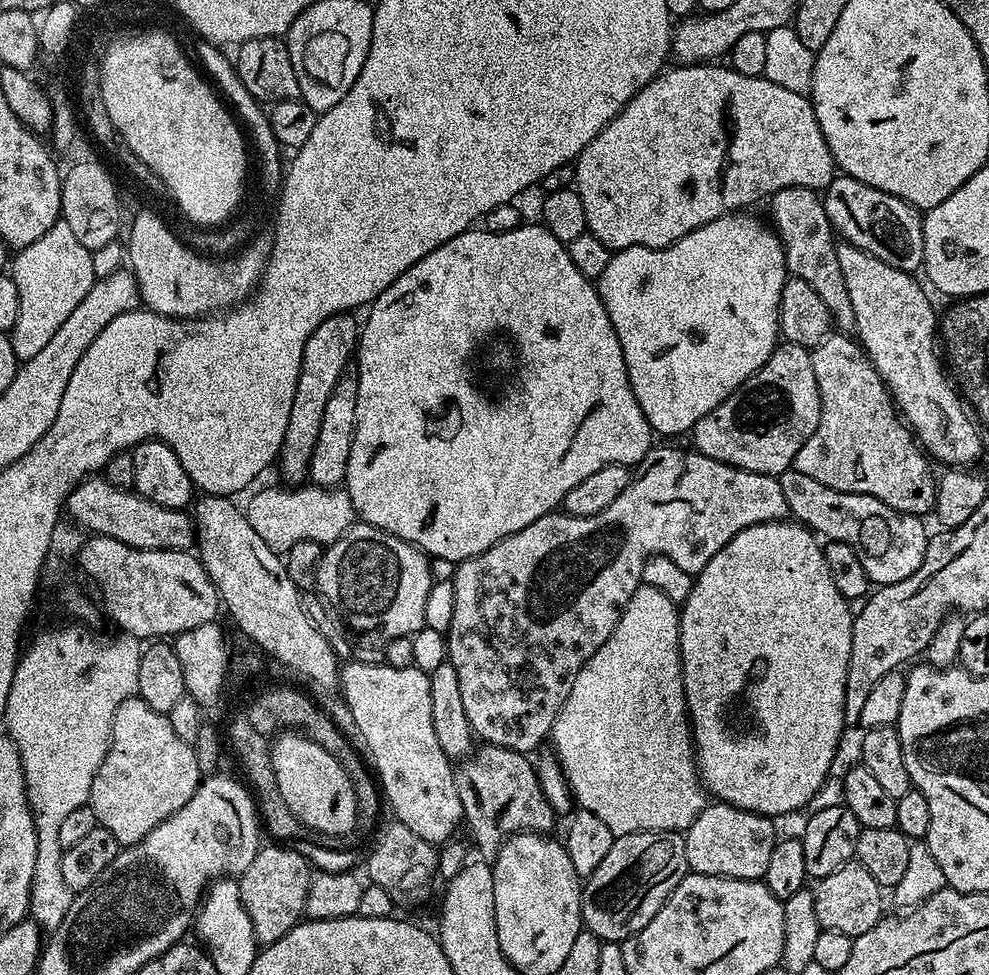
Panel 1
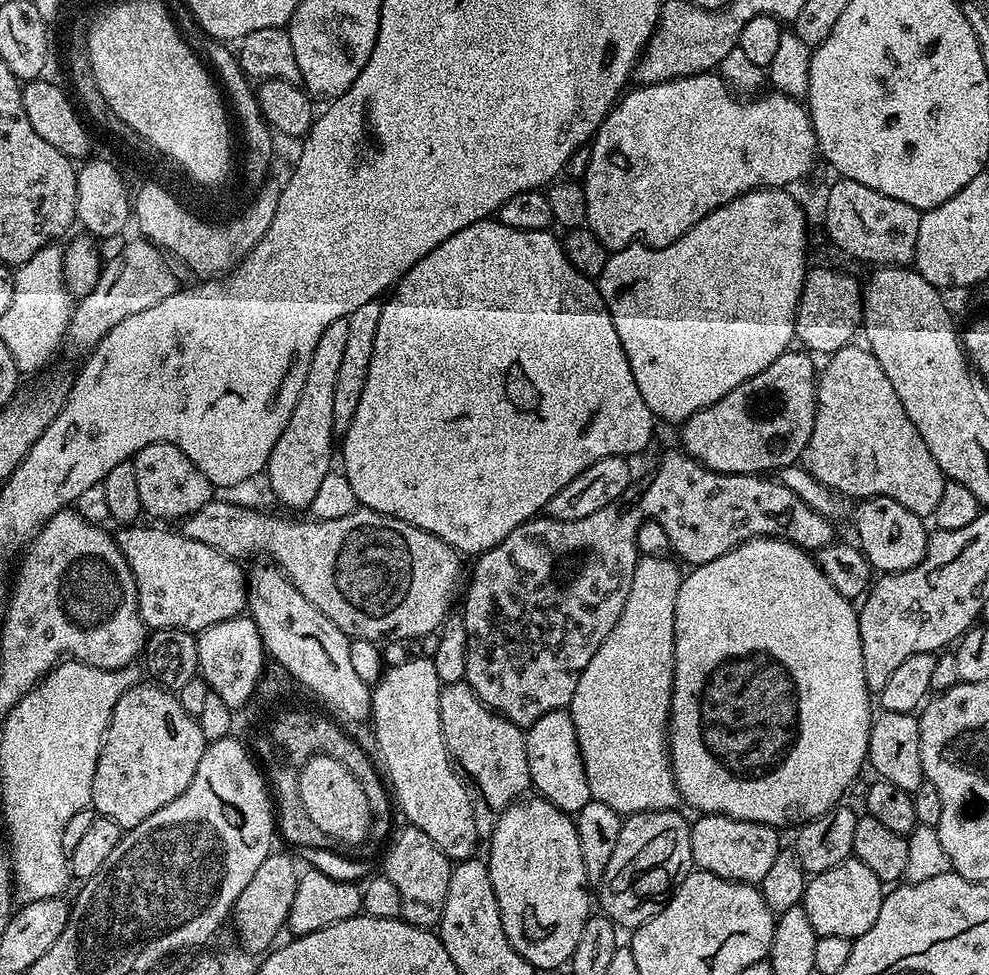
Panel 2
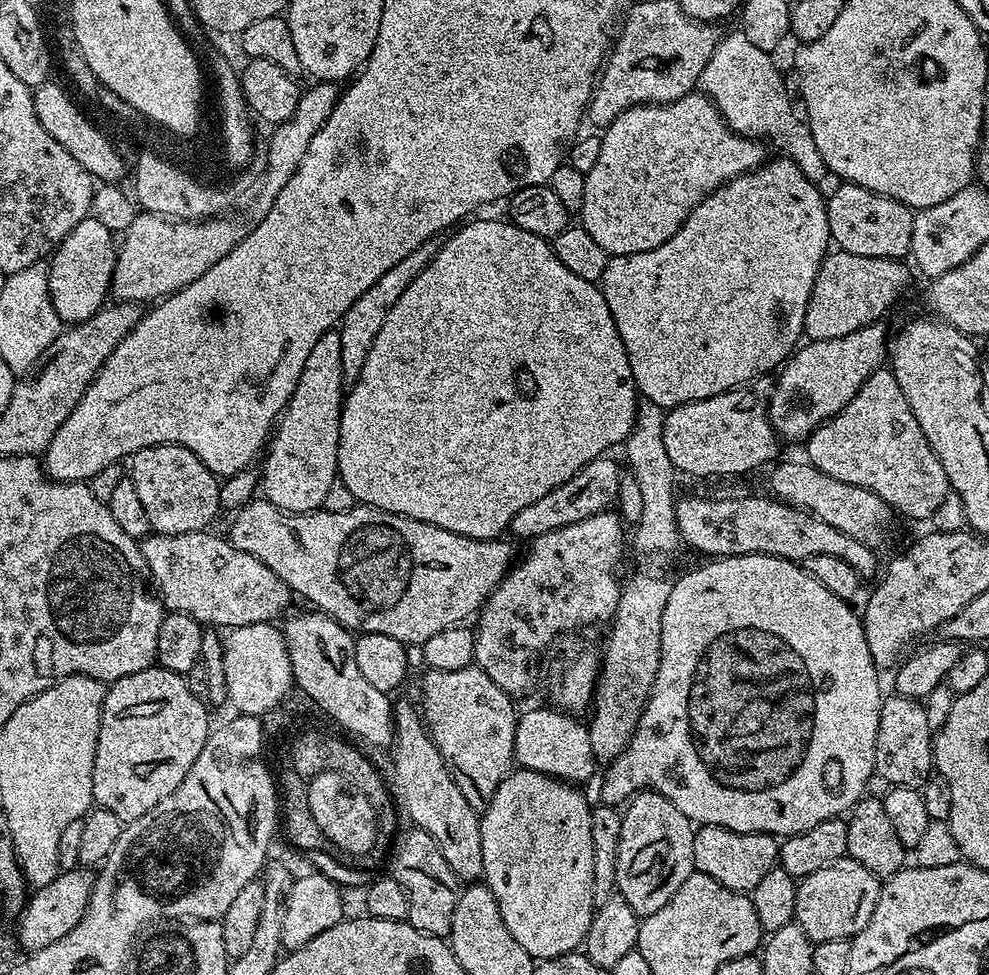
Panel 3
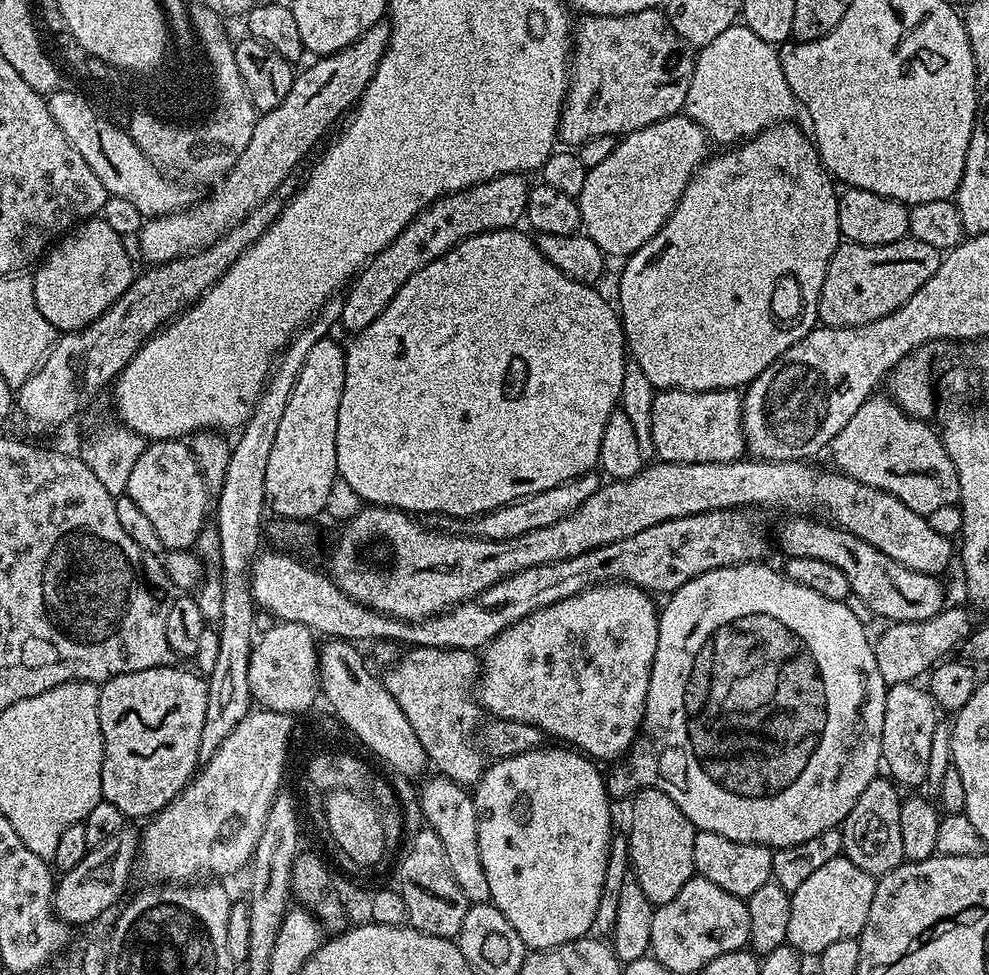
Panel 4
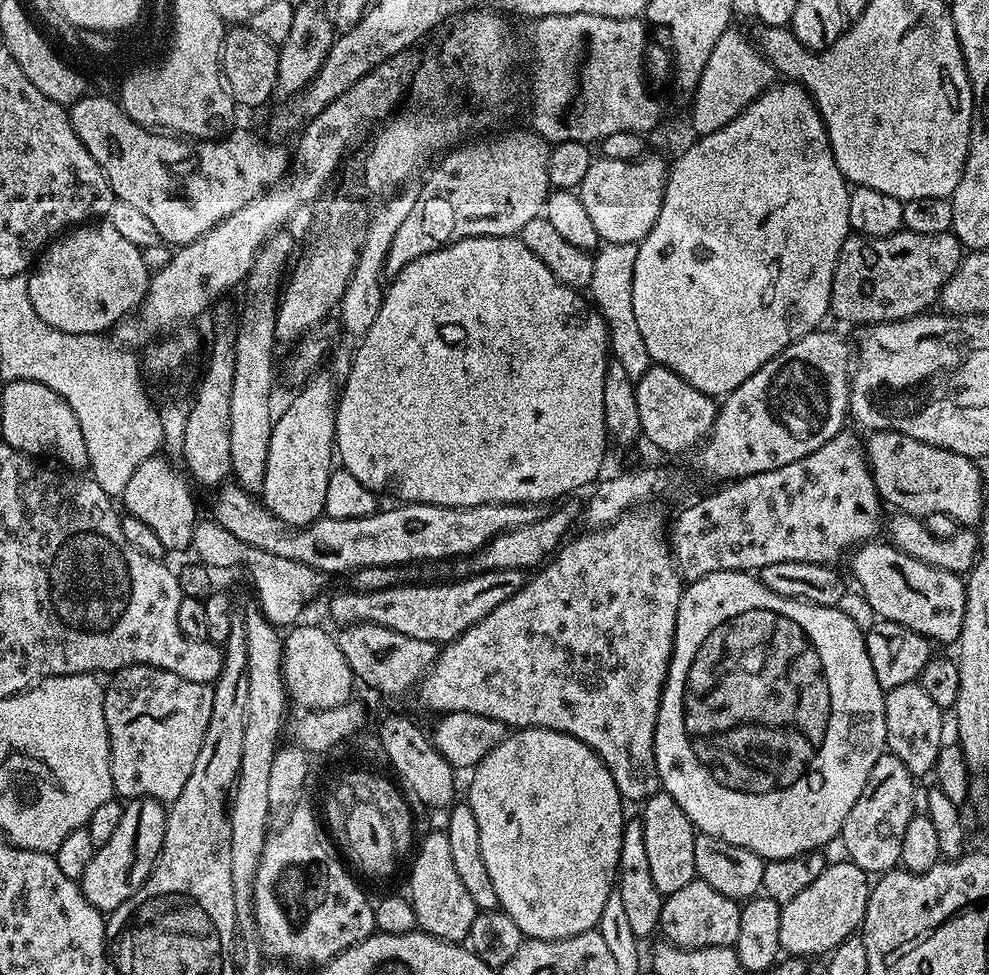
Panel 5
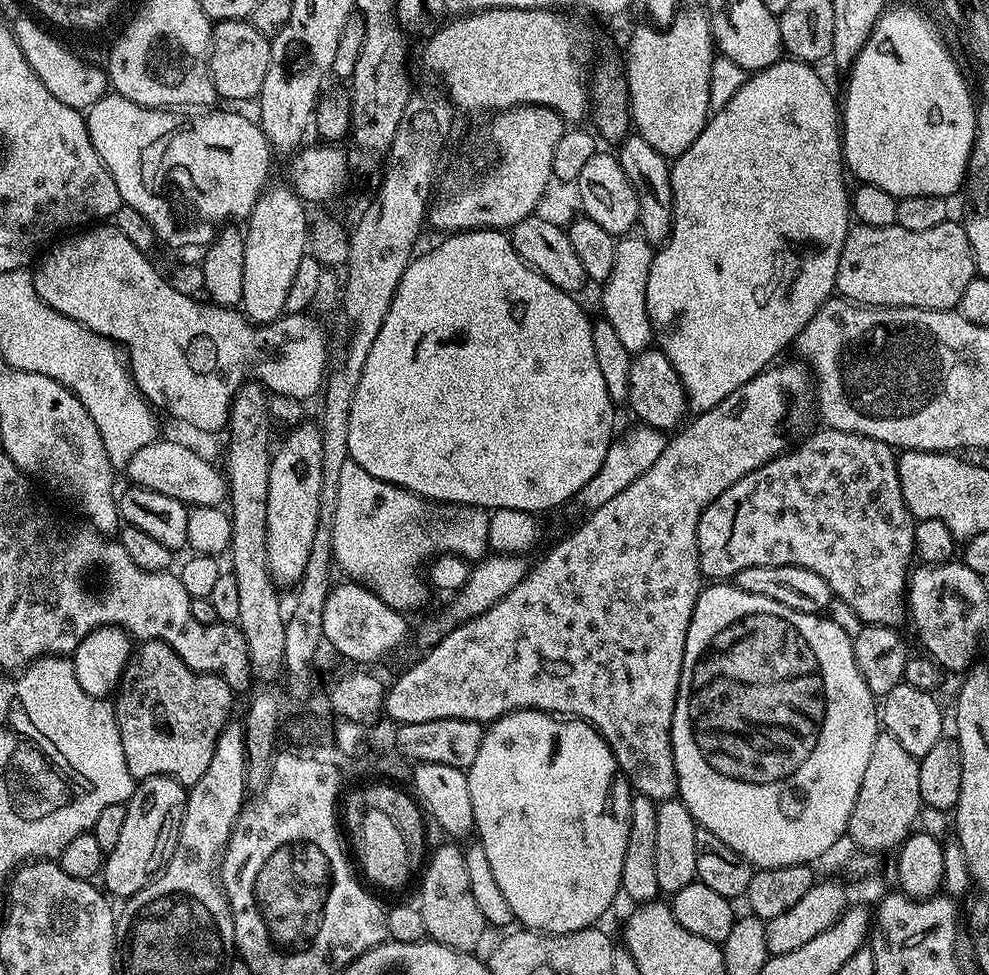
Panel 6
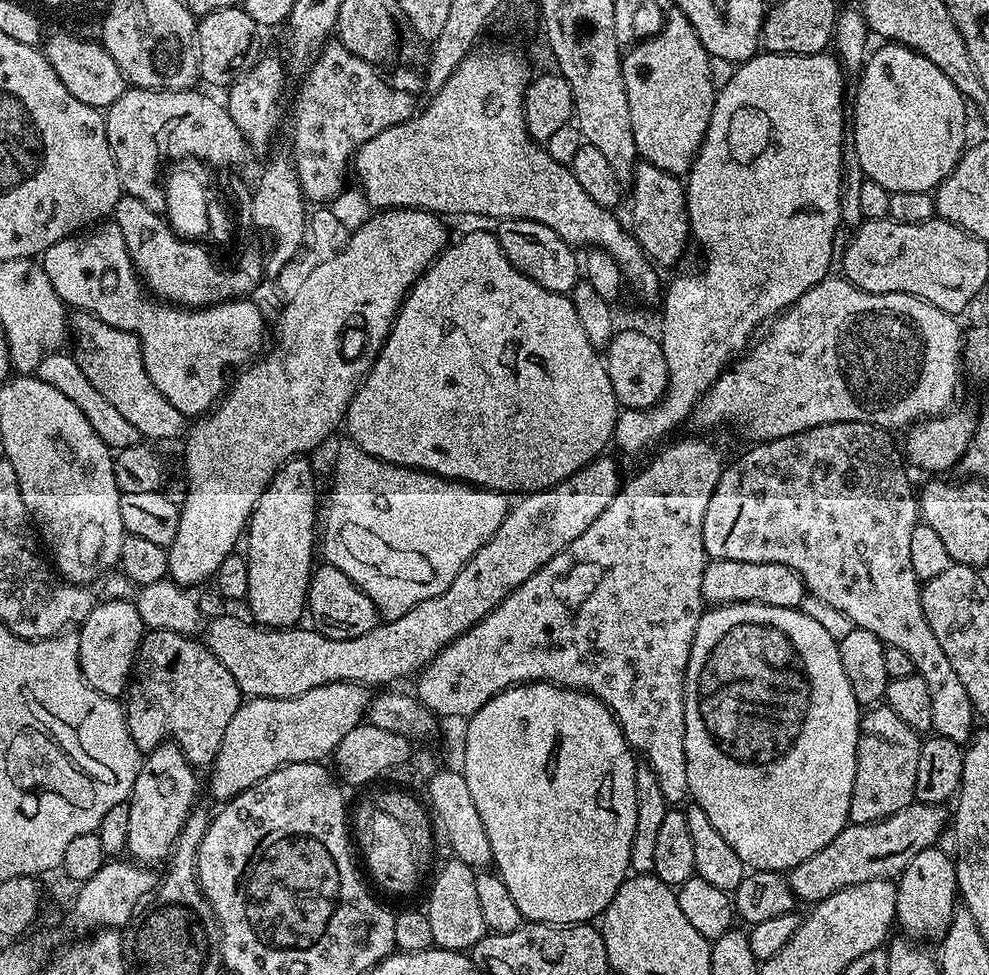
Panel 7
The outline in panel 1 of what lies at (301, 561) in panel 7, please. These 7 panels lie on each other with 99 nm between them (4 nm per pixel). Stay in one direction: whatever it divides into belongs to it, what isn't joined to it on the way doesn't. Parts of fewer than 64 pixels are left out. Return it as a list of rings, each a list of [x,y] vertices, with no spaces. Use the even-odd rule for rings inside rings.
[[[340,312],[336,316],[326,318],[314,334],[306,342],[304,361],[300,367],[298,386],[294,394],[294,406],[290,406],[290,422],[286,426],[286,438],[280,447],[278,469],[285,476],[287,483],[300,486],[309,479],[309,468],[314,454],[314,446],[318,443],[318,432],[322,430],[322,418],[326,411],[326,402],[330,402],[332,387],[340,377],[345,375],[348,355],[355,353],[360,339],[361,325],[355,315]]]

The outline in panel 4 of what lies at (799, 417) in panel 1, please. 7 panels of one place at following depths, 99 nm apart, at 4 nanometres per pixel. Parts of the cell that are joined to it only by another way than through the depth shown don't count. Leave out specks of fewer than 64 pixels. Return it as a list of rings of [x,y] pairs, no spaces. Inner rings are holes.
[[[681,388],[657,391],[650,410],[652,451],[665,464],[739,460],[746,452],[743,409],[741,393],[734,388],[719,392],[687,392]]]

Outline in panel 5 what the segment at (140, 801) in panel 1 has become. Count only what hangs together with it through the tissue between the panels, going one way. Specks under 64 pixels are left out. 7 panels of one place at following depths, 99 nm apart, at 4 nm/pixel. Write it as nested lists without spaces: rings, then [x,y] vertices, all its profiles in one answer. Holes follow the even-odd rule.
[[[132,664],[121,668],[107,681],[104,690],[106,730],[112,757],[110,774],[115,795],[120,798],[147,798],[171,802],[182,794],[186,778],[194,770],[194,758],[202,750],[202,738],[206,738],[206,726],[210,726],[210,710],[214,710],[214,690],[211,684],[189,682],[170,674],[170,670],[155,668],[149,664]]]

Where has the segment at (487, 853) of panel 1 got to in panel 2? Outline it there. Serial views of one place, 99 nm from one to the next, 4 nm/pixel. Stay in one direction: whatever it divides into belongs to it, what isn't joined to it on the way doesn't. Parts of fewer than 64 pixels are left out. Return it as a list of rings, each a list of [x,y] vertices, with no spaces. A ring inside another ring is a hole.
[[[467,682],[445,684],[440,690],[440,725],[448,758],[475,801],[474,826],[480,838],[491,837],[497,818],[529,791],[532,779],[526,762],[524,732],[481,703]]]

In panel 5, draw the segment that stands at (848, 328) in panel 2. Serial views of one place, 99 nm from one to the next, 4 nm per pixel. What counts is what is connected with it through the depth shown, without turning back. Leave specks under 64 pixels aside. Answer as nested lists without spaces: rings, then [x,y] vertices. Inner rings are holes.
[[[901,230],[886,238],[868,239],[867,236],[849,235],[842,242],[838,262],[832,275],[831,315],[840,320],[849,320],[855,326],[865,324],[885,324],[895,320],[908,320],[912,316],[927,313],[931,304],[935,305],[940,298],[944,283],[958,270],[962,259],[962,245],[951,231],[938,234],[918,234]]]

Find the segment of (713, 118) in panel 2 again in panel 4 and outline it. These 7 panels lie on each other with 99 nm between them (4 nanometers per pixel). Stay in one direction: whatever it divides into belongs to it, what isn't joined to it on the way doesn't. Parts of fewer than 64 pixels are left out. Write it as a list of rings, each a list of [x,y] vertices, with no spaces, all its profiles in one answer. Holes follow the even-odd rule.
[[[685,114],[659,120],[642,130],[619,137],[614,150],[610,150],[610,154],[606,154],[598,166],[588,169],[586,174],[586,186],[582,186],[582,194],[578,198],[583,235],[591,238],[603,250],[605,257],[627,258],[635,254],[650,242],[650,238],[654,238],[654,234],[658,234],[658,230],[662,230],[678,206],[692,173],[708,159],[708,146],[710,139],[707,133]]]

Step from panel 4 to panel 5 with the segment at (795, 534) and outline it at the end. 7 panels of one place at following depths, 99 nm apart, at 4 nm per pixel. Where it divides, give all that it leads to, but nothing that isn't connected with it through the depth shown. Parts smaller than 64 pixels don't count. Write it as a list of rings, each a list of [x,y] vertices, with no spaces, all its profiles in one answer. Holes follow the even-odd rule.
[[[884,540],[868,541],[865,544],[861,544],[859,548],[853,551],[851,556],[853,558],[850,562],[850,568],[855,580],[858,582],[857,587],[867,598],[867,601],[870,602],[871,608],[875,610],[879,619],[898,622],[899,625],[904,625],[910,630],[922,634],[928,641],[935,642],[937,645],[939,645],[938,643],[948,644],[948,646],[955,645],[956,639],[960,636],[960,631],[962,630],[962,618],[965,617],[966,606],[965,579],[959,573],[942,570],[940,567],[930,566],[929,563],[924,563],[920,559],[910,558],[905,552],[898,550],[890,542]]]

